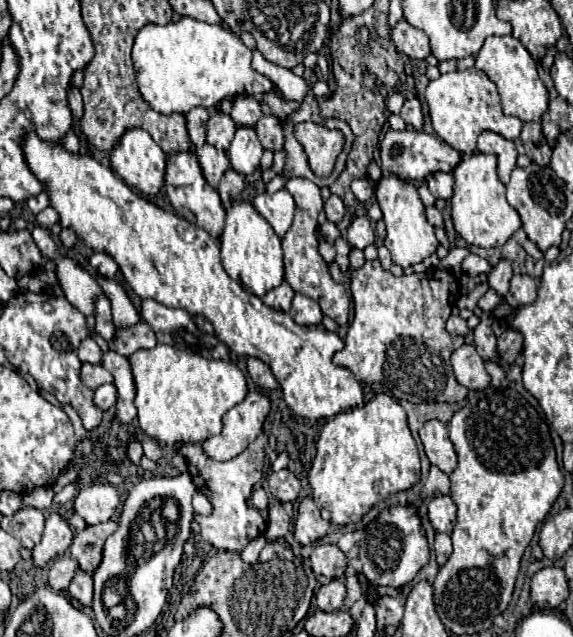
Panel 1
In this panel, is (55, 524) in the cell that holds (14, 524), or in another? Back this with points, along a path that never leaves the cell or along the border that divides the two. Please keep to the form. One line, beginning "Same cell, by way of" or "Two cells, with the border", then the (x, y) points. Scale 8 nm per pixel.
Two cells, with the border (32, 550), (41, 541), (41, 536), (44, 530), (44, 521), (46, 520), (46, 514)

